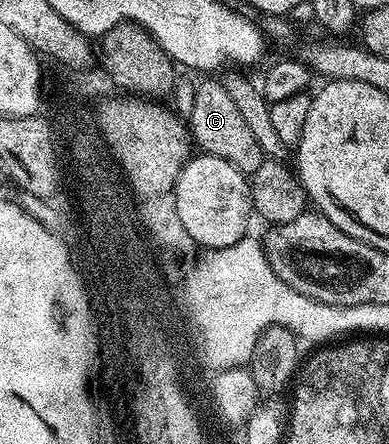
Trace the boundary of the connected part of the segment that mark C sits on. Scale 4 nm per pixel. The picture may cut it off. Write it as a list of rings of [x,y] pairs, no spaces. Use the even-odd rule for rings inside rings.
[[[207,77],[195,91],[195,100],[191,103],[191,119],[189,118],[190,138],[197,144],[198,150],[208,155],[216,155],[229,165],[244,173],[261,169],[265,158],[261,145],[253,137],[252,130],[245,125],[241,112],[234,104],[233,98],[226,91],[224,84],[215,77]]]

